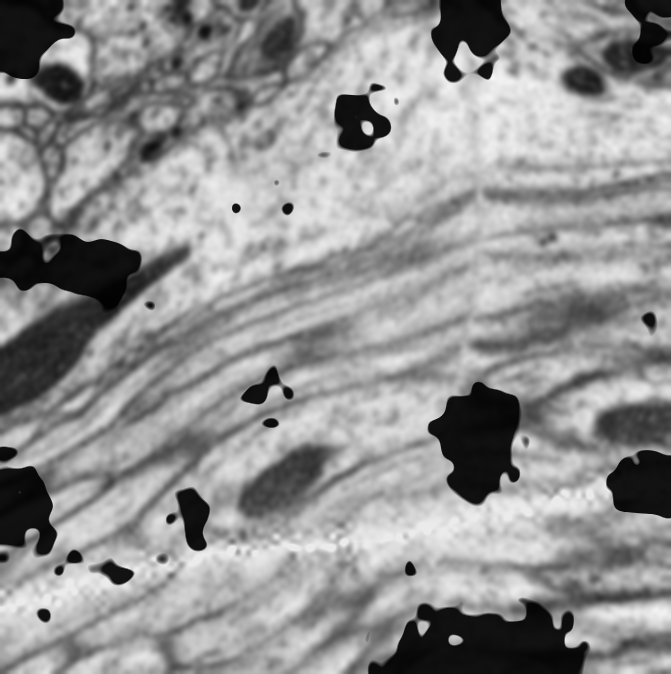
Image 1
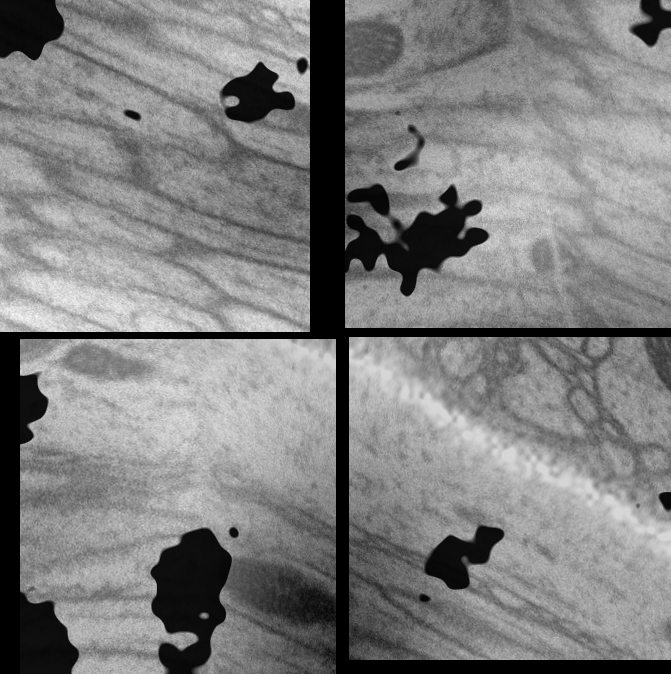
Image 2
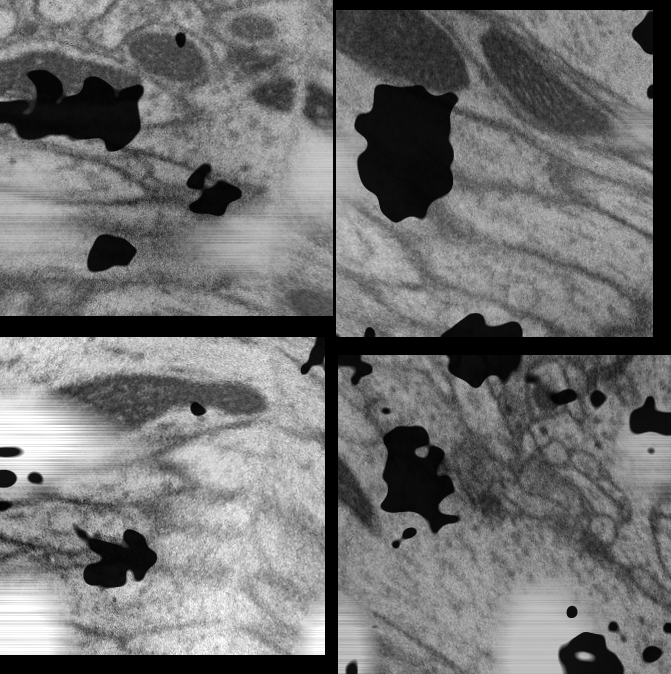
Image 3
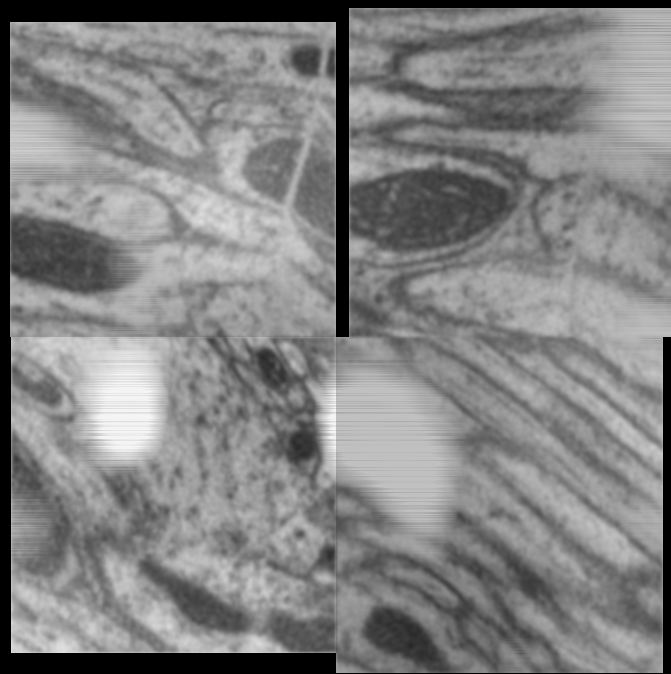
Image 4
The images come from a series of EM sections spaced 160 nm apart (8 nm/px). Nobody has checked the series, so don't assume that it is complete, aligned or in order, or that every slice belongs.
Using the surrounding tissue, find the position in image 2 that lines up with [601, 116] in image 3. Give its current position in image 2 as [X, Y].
[548, 642]

